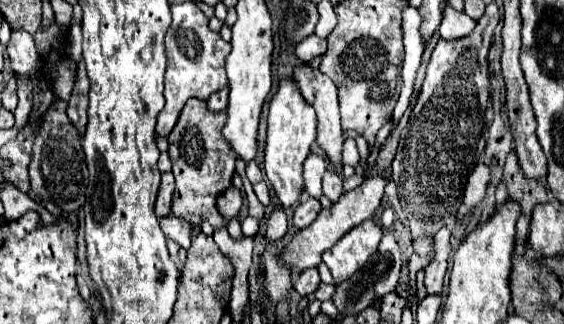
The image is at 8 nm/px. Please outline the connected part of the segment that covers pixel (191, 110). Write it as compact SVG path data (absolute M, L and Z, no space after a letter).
M191 98L183 106L175 128L169 134L169 156L175 174L173 192L173 214L185 218L191 224L201 224L203 218L211 222L213 228L225 226L221 214L217 214L217 200L233 180L235 174L235 152L223 136L223 124L227 120L227 110L211 112L201 98Z

